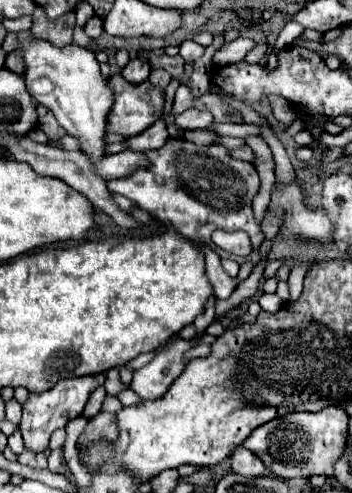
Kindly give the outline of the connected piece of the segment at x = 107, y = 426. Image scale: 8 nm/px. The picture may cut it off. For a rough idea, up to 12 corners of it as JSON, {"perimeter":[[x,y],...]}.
{"perimeter":[[99,412],[87,422],[77,446],[115,438],[115,416]]}

